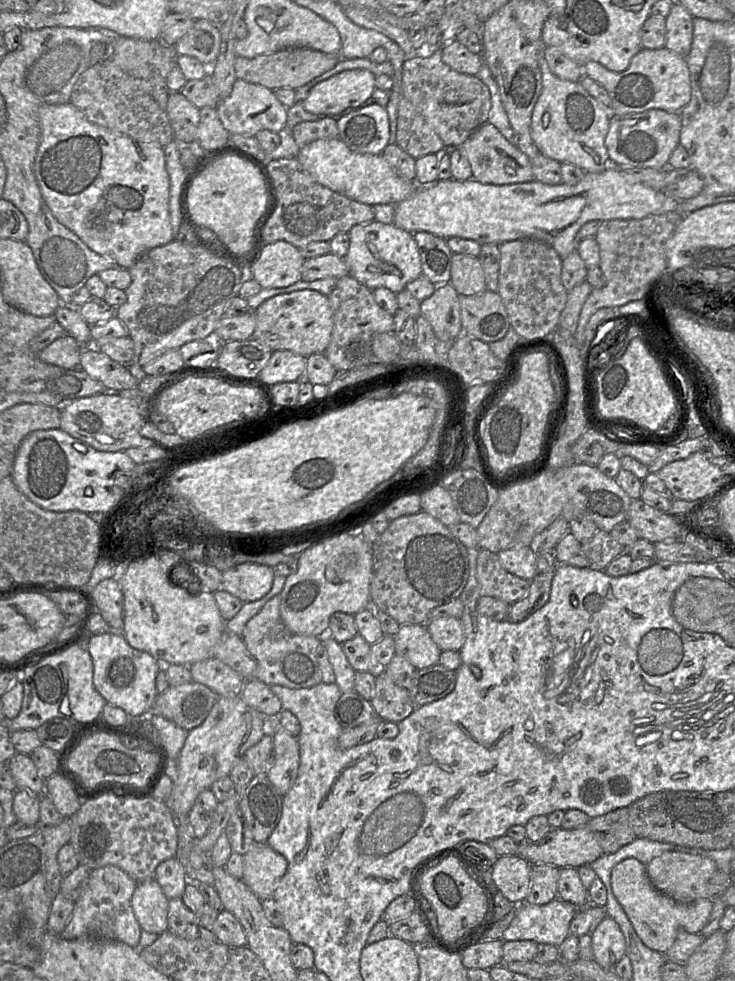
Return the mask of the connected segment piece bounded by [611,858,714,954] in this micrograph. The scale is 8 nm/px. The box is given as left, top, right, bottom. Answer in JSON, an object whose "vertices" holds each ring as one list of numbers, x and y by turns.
{"vertices":[[627,858,616,864,611,872,611,887,641,941,649,949,661,954,672,947,680,930,700,934,714,904,710,898,701,898,687,904,674,901,653,887,646,865,635,858]]}

